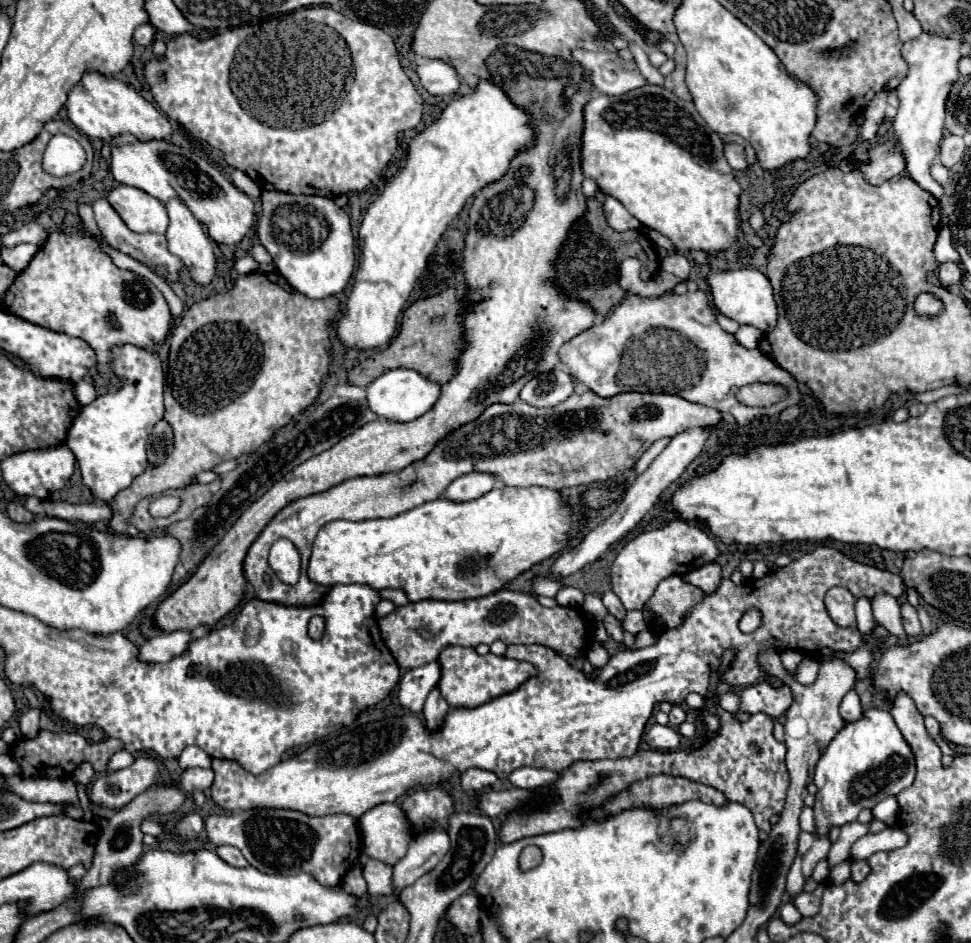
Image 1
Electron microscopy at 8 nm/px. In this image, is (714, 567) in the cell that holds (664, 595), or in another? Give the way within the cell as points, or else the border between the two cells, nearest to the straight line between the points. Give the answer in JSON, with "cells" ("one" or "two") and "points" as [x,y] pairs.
{"cells":"two","points":[[682,576],[685,582],[688,582],[689,584],[696,586],[697,588],[699,588],[699,590],[702,590],[706,595]]}

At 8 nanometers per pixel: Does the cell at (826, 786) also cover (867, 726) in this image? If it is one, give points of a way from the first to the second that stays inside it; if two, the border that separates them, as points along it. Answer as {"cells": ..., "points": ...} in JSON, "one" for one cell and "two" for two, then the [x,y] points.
{"cells":"one","points":[[832,794],[840,771],[858,756]]}

